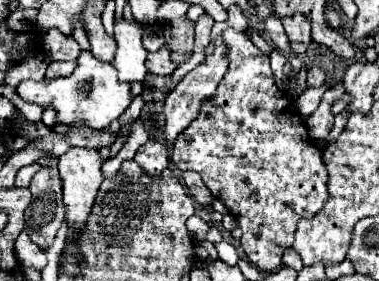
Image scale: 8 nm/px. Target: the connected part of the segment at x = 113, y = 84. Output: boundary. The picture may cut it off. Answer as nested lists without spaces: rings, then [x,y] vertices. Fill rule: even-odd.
[[[88,50],[80,52],[76,70],[66,78],[54,78],[52,82],[20,82],[18,94],[28,100],[36,102],[42,108],[54,106],[58,110],[58,122],[60,124],[76,124],[84,122],[86,126],[94,130],[106,128],[112,120],[116,120],[132,102],[130,84],[120,82],[116,76],[116,68],[110,62],[96,60]]]

